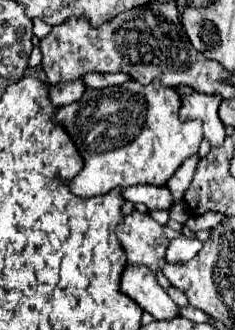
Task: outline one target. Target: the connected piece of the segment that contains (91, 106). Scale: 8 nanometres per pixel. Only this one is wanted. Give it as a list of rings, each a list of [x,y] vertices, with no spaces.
[[[129,80],[121,86],[109,86],[103,90],[87,88],[77,102],[61,106],[57,116],[53,116],[53,122],[65,128],[85,162],[81,172],[69,182],[71,192],[79,198],[91,198],[107,194],[113,188],[127,188],[137,184],[165,186],[167,180],[175,174],[175,170],[183,164],[183,160],[199,150],[199,142],[203,140],[201,122],[181,122],[177,116],[179,106],[179,92],[175,88],[165,88],[163,84],[157,84],[157,80],[149,86],[141,86],[135,80]]]

